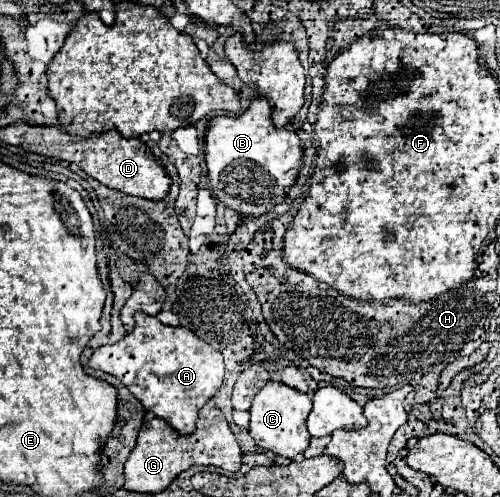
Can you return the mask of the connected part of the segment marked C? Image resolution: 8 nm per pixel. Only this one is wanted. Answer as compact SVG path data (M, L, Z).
M268 382L256 396L250 408L250 426L248 432L254 442L264 448L272 450L274 454L294 458L296 454L304 454L310 444L310 434L306 430L306 416L312 410L310 394L304 394L296 388L290 388L282 382Z

